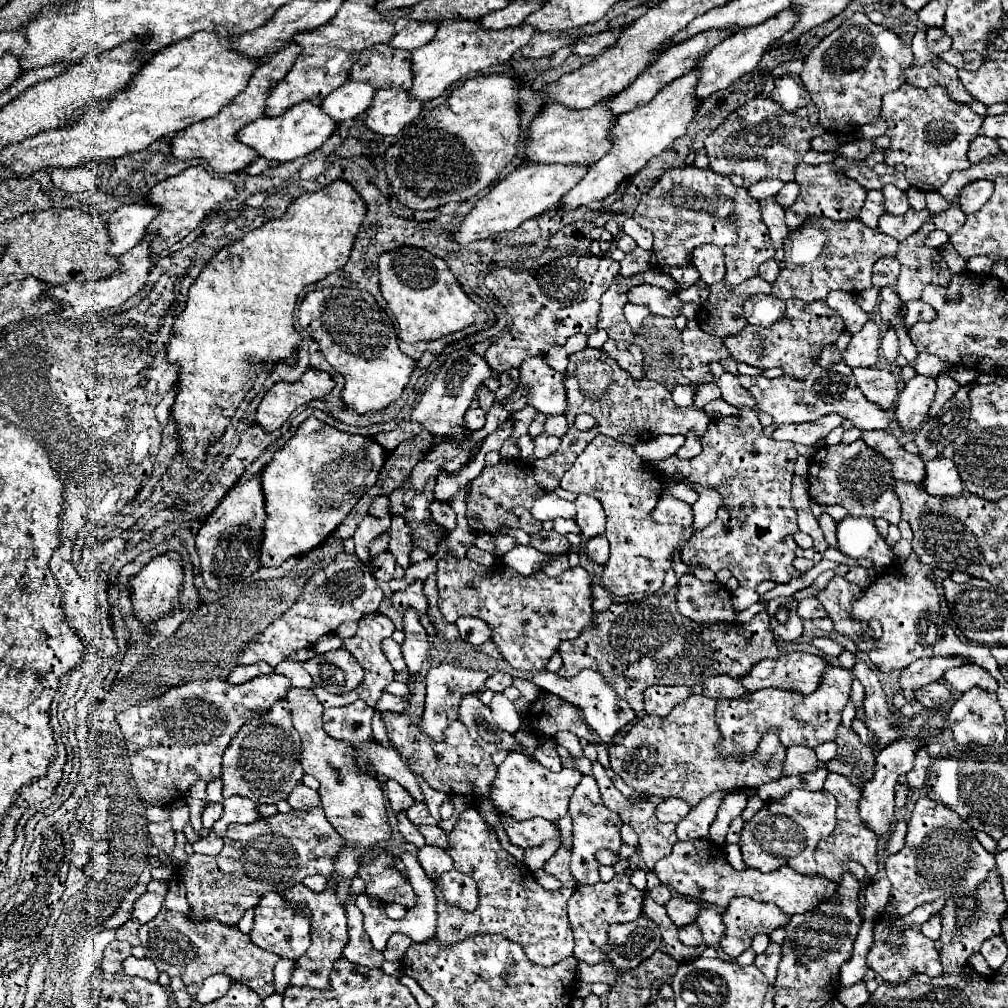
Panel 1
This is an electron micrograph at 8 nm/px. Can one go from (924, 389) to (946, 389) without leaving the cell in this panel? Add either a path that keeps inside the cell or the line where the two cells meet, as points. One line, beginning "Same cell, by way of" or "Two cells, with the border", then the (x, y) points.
Two cells, with the border (928, 418), (928, 412), (931, 408), (931, 405), (933, 404), (933, 399), (935, 398), (936, 393), (935, 378)

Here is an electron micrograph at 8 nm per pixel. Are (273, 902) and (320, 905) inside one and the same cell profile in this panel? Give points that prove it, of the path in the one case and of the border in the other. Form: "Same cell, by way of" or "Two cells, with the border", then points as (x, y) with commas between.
Two cells, with the border (282, 893), (285, 896), (286, 902), (290, 903), (290, 906), (303, 904), (310, 909), (311, 944), (307, 951), (305, 951), (305, 954), (296, 960)

